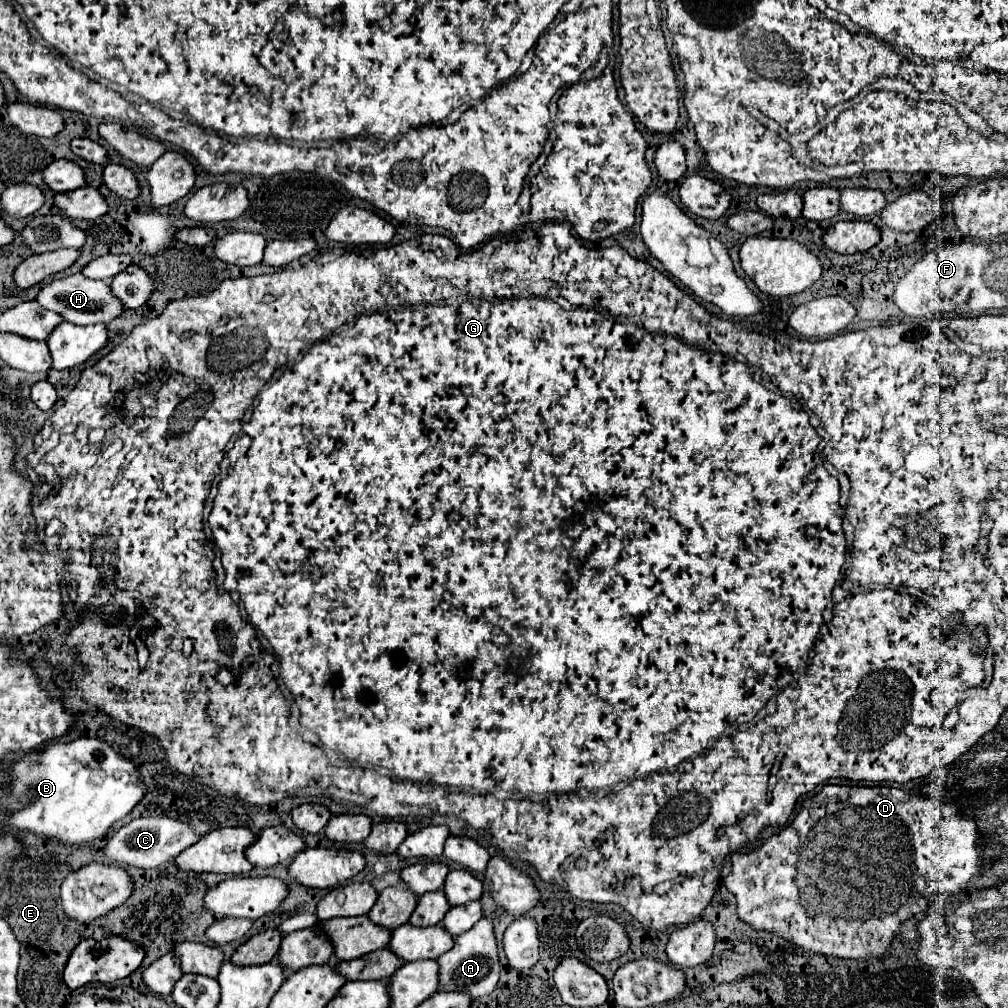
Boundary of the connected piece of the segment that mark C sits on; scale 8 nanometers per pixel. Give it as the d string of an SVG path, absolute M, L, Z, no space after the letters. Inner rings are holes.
M167 816L137 818L113 834L113 838L105 846L105 856L109 862L121 864L121 866L157 868L163 862L177 858L185 848L193 846L197 840L199 840L197 832L187 822L179 822L179 820L173 820Z

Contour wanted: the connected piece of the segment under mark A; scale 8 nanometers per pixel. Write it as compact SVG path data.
M483 916L471 930L459 934L455 940L455 946L449 952L445 952L437 962L441 968L441 972L439 972L439 988L441 990L471 992L473 998L491 994L499 982L499 970L501 970L493 922Z

